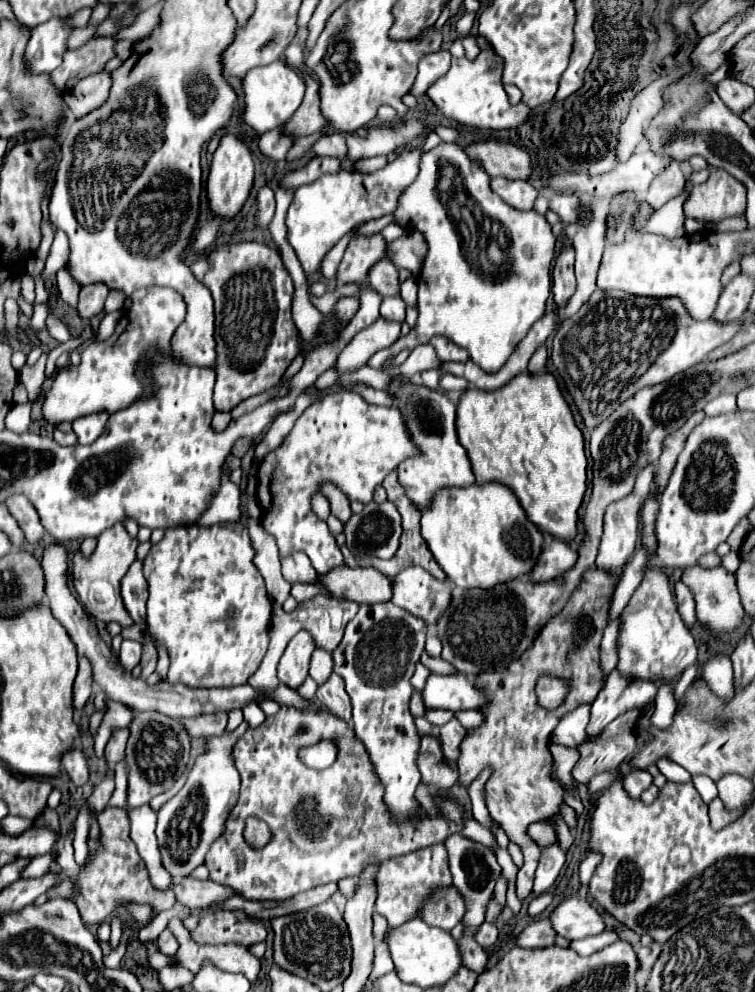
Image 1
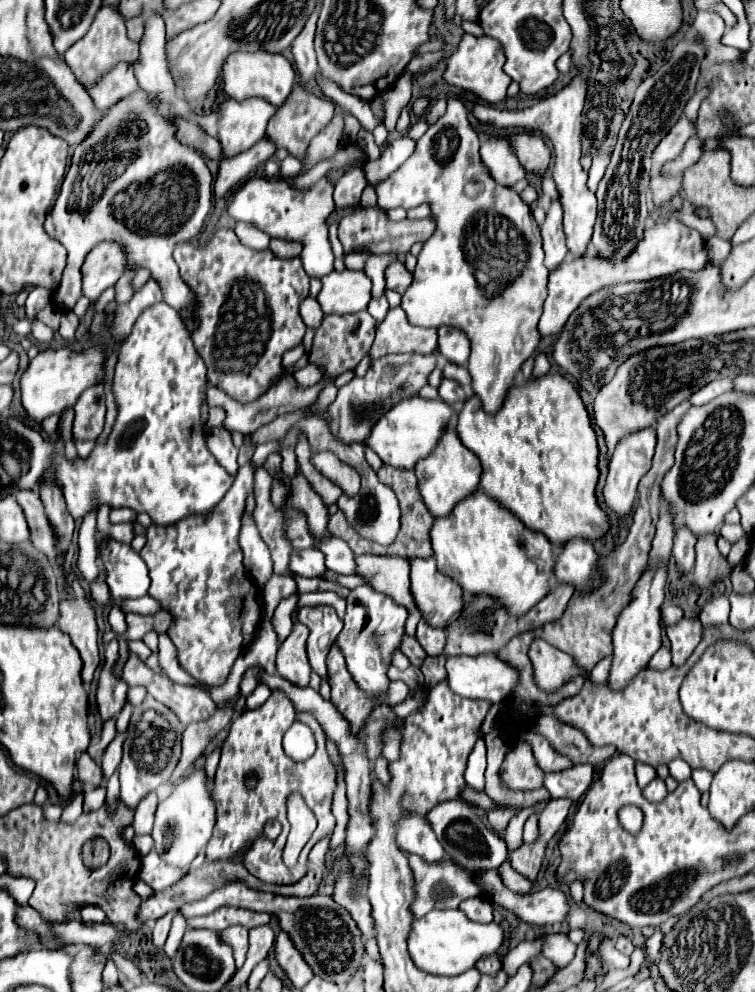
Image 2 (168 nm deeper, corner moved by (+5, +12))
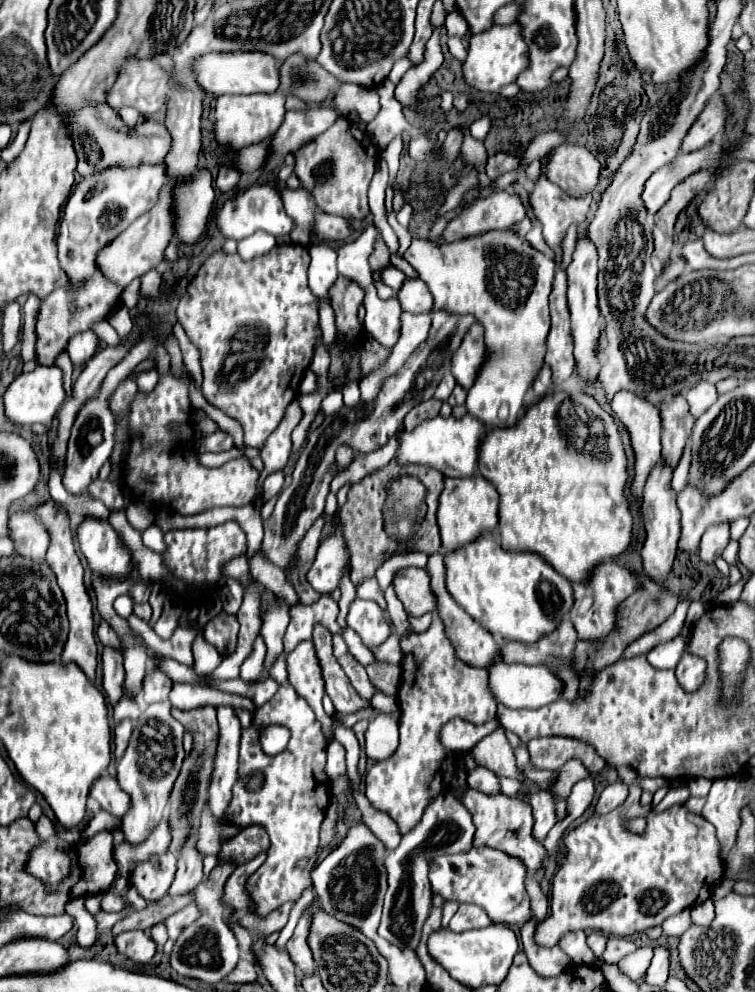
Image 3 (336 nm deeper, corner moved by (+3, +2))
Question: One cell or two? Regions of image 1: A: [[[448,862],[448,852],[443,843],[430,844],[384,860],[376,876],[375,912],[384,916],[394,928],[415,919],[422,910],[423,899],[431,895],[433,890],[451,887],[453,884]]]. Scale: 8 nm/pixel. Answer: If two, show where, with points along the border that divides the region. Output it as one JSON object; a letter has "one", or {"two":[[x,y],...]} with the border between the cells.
{"A":"one"}

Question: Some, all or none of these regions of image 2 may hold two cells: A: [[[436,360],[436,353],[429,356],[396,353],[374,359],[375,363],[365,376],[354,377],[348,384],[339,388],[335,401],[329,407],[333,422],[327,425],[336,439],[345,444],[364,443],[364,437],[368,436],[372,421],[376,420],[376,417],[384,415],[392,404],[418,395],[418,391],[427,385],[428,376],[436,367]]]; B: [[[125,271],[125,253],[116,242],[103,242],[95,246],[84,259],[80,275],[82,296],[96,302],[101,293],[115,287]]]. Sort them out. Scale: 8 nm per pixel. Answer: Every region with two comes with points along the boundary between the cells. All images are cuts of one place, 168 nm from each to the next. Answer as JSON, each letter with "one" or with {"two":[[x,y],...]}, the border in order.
{"A":"one","B":"one"}

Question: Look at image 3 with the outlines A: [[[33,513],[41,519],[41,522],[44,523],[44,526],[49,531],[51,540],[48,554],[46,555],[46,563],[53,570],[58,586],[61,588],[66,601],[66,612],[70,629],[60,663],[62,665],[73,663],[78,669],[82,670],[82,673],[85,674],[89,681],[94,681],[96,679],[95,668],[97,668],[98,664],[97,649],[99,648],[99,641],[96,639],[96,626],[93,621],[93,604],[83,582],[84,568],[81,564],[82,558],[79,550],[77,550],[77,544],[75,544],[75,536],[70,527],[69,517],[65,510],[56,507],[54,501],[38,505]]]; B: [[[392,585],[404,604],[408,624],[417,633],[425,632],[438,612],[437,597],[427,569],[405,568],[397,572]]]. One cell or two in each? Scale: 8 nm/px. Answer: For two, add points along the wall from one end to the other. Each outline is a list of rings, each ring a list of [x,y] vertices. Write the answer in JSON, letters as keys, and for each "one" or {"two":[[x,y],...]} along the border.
{"A":"one","B":{"two":[[407,613],[417,616],[430,612],[434,616]]}}

